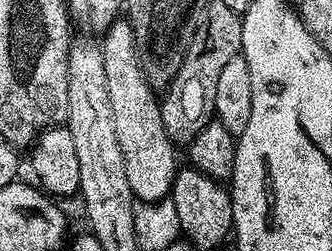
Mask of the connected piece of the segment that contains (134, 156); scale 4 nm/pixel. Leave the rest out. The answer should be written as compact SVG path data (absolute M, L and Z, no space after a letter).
M129 18L115 19L101 36L100 46L104 57L104 77L108 77L108 101L112 101L112 117L116 121L116 141L120 141L128 185L135 200L161 203L170 194L180 163L174 160L176 145L164 129L159 96L154 96L142 72L143 64L138 58L136 37Z

